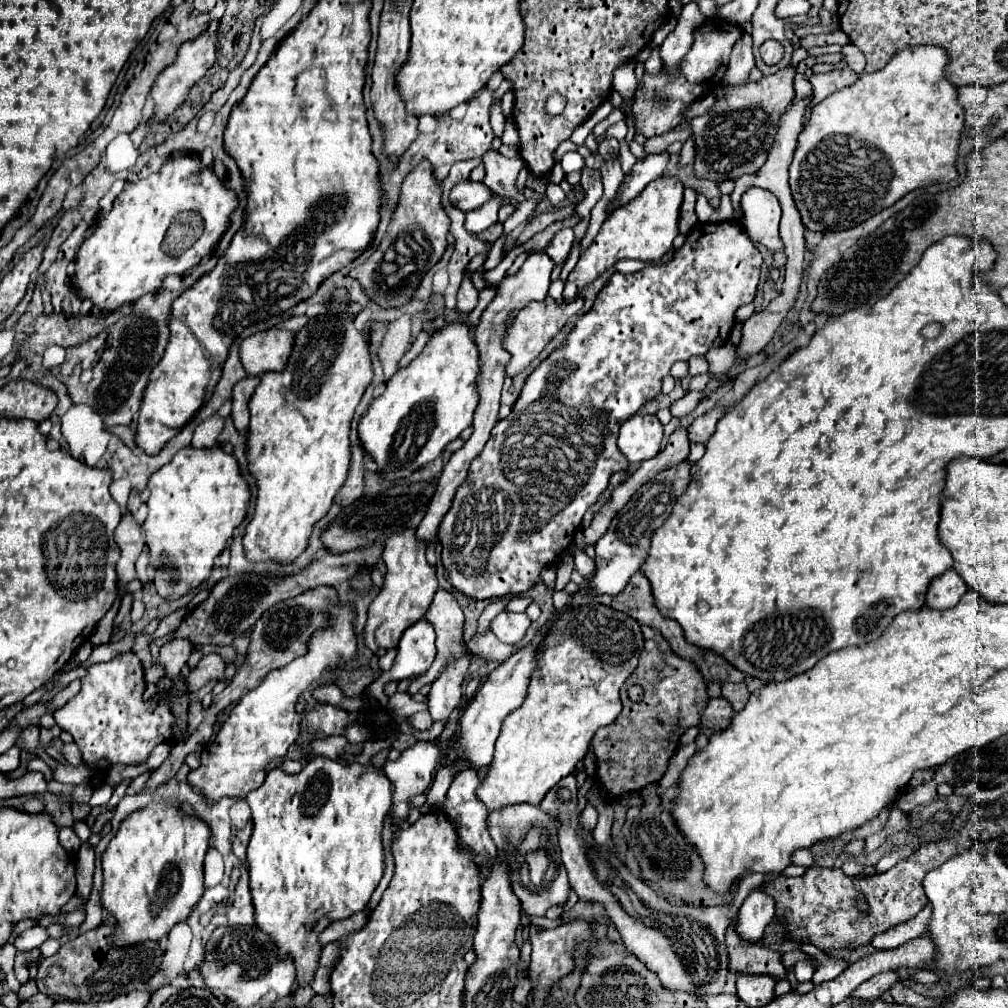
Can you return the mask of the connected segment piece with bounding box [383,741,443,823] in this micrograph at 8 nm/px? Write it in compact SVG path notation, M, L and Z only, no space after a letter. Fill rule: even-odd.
M419 741L413 747L409 747L407 751L403 751L397 761L385 761L383 771L393 783L393 819L395 819L395 823L407 819L407 811L411 809L407 801L419 793L425 793L431 787L435 769L441 765L441 757L443 755L441 755L439 747L435 747L433 743L427 743L427 741Z

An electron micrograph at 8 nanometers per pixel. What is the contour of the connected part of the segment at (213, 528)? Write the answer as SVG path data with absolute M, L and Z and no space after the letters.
M221 447L177 451L167 465L149 477L147 489L149 515L143 533L149 549L149 577L159 597L175 601L209 579L215 557L245 519L251 491L239 473L237 459Z

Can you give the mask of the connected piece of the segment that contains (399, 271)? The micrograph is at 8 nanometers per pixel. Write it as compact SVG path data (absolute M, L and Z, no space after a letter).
M423 161L405 177L397 209L391 217L381 245L363 265L353 269L349 275L359 281L361 289L381 309L403 307L415 295L425 273L443 257L447 249L447 233L449 217L441 207L441 189L439 183L433 179L429 161Z

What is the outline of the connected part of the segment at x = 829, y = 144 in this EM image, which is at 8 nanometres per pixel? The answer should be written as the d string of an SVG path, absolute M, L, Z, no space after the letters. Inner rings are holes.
M919 45L915 49L901 49L881 71L861 75L857 79L857 83L853 83L851 87L835 91L829 97L825 97L821 103L811 107L811 115L809 115L805 127L801 129L799 137L797 137L797 149L795 149L795 155L793 155L793 163L789 167L791 193L793 193L793 199L795 199L795 205L801 213L801 219L803 219L803 223L809 231L827 233L827 231L851 229L851 227L867 221L869 217L877 215L879 211L891 207L901 197L905 197L909 191L915 191L915 189L921 189L921 187L927 187L927 185L933 185L933 183L949 183L949 181L957 179L955 159L957 159L959 133L965 127L965 109L957 103L955 87L945 79L945 65L947 65L945 49L939 49L939 47L933 47L933 45Z

